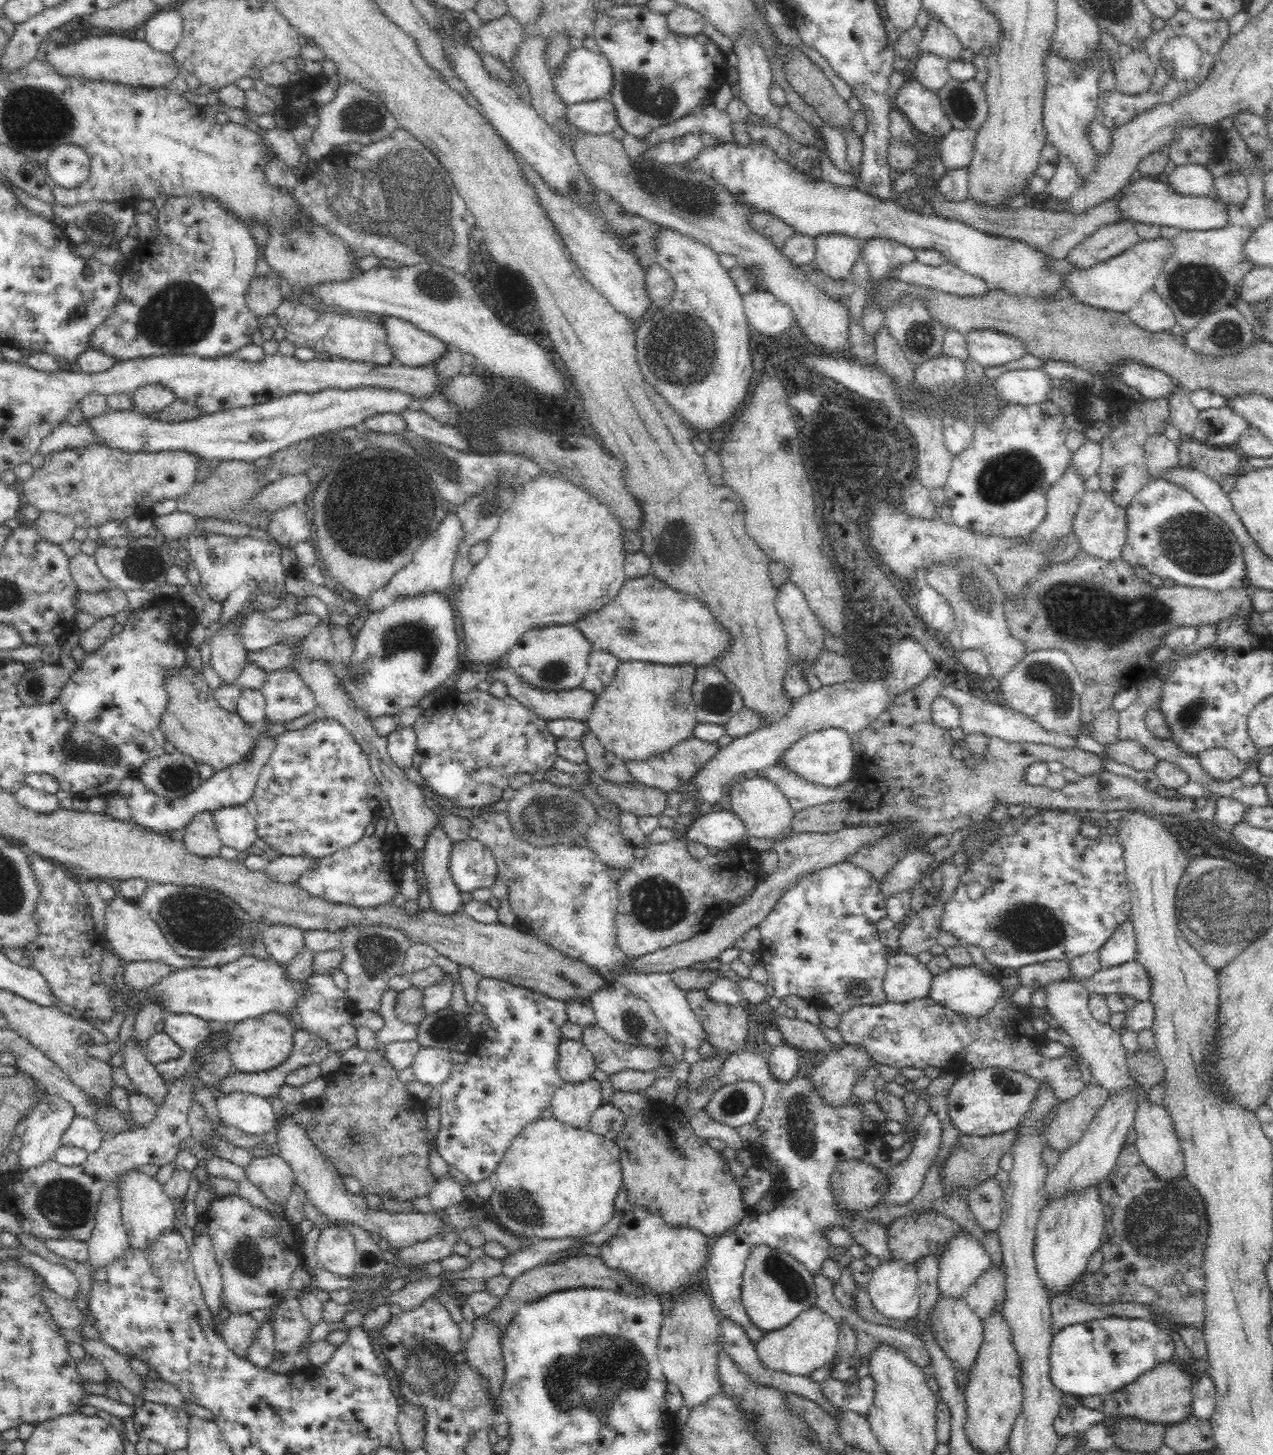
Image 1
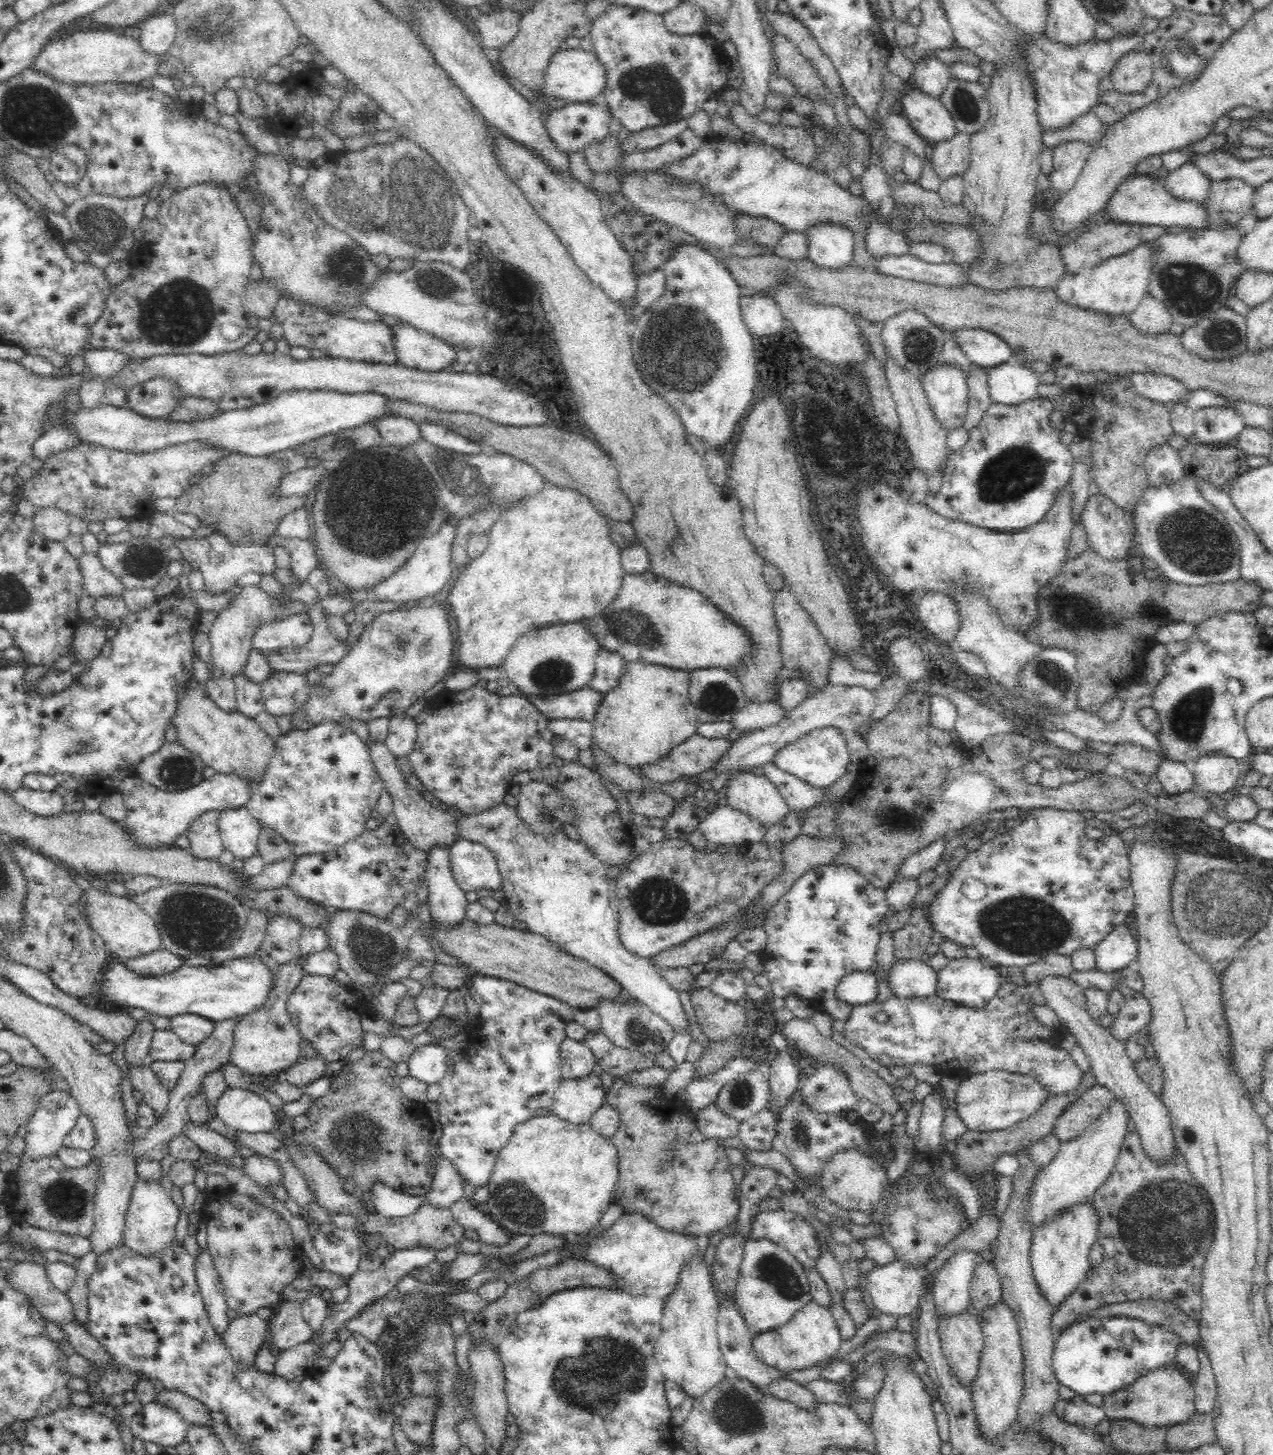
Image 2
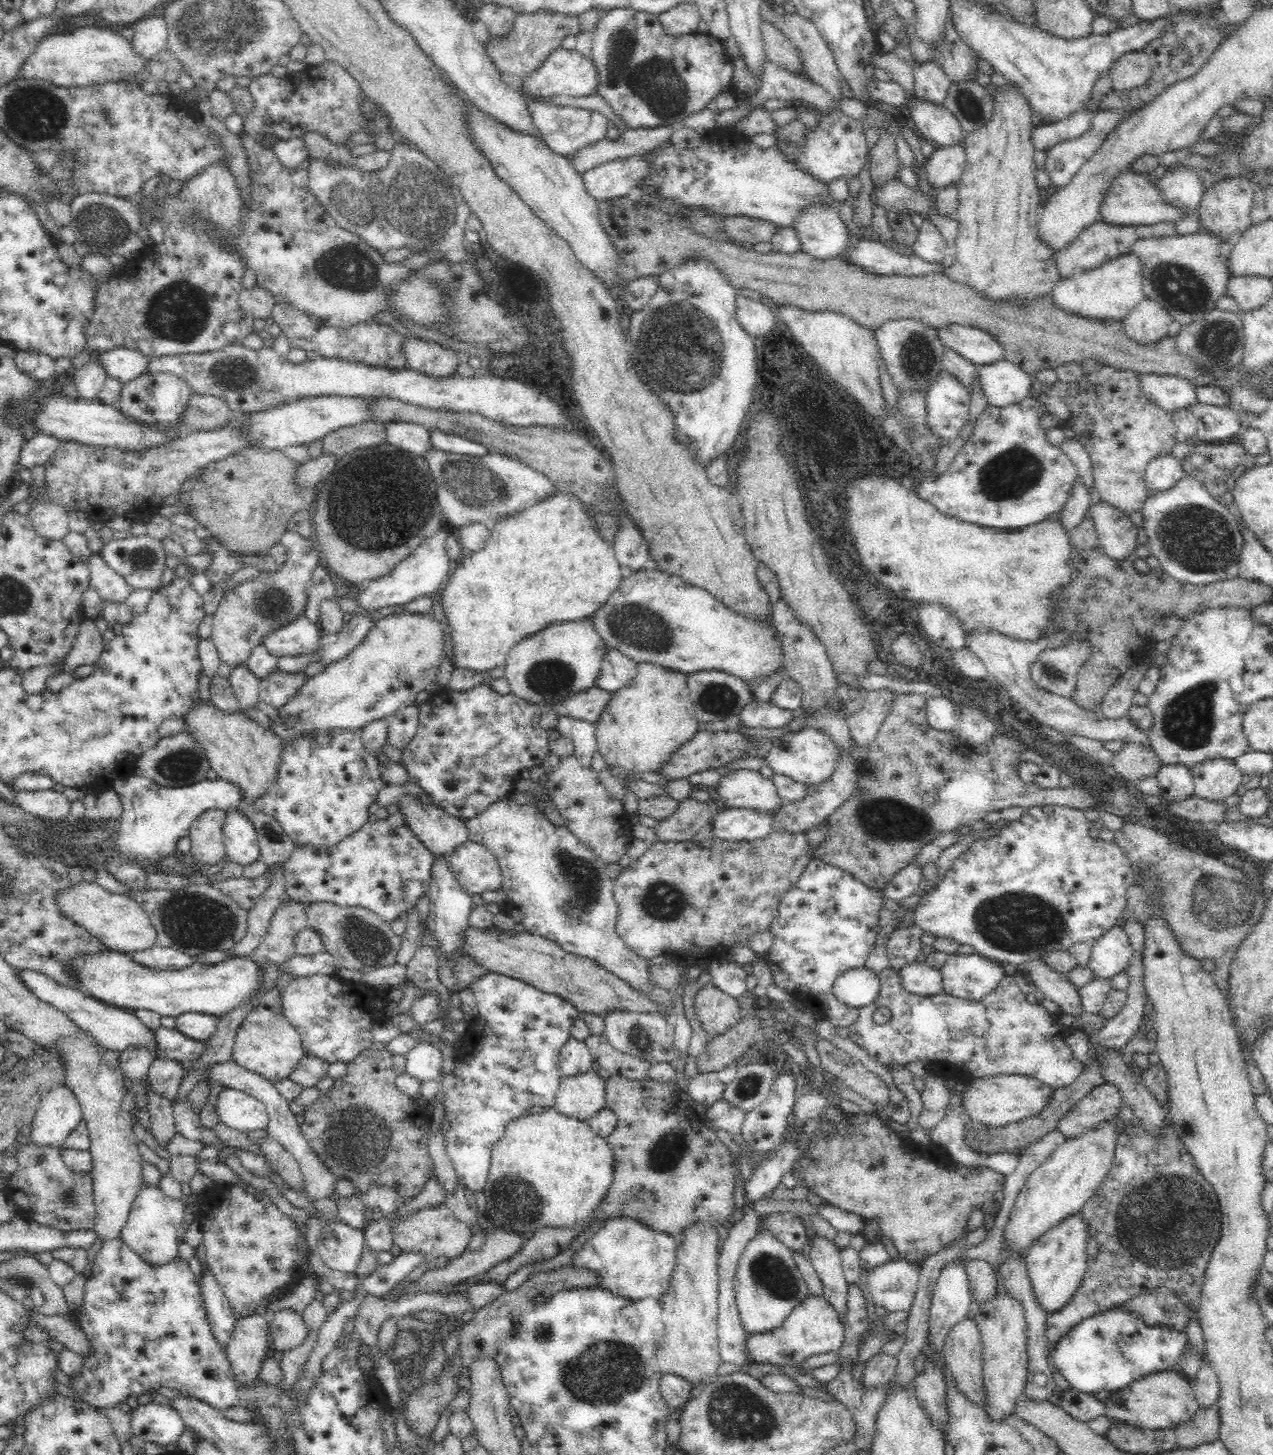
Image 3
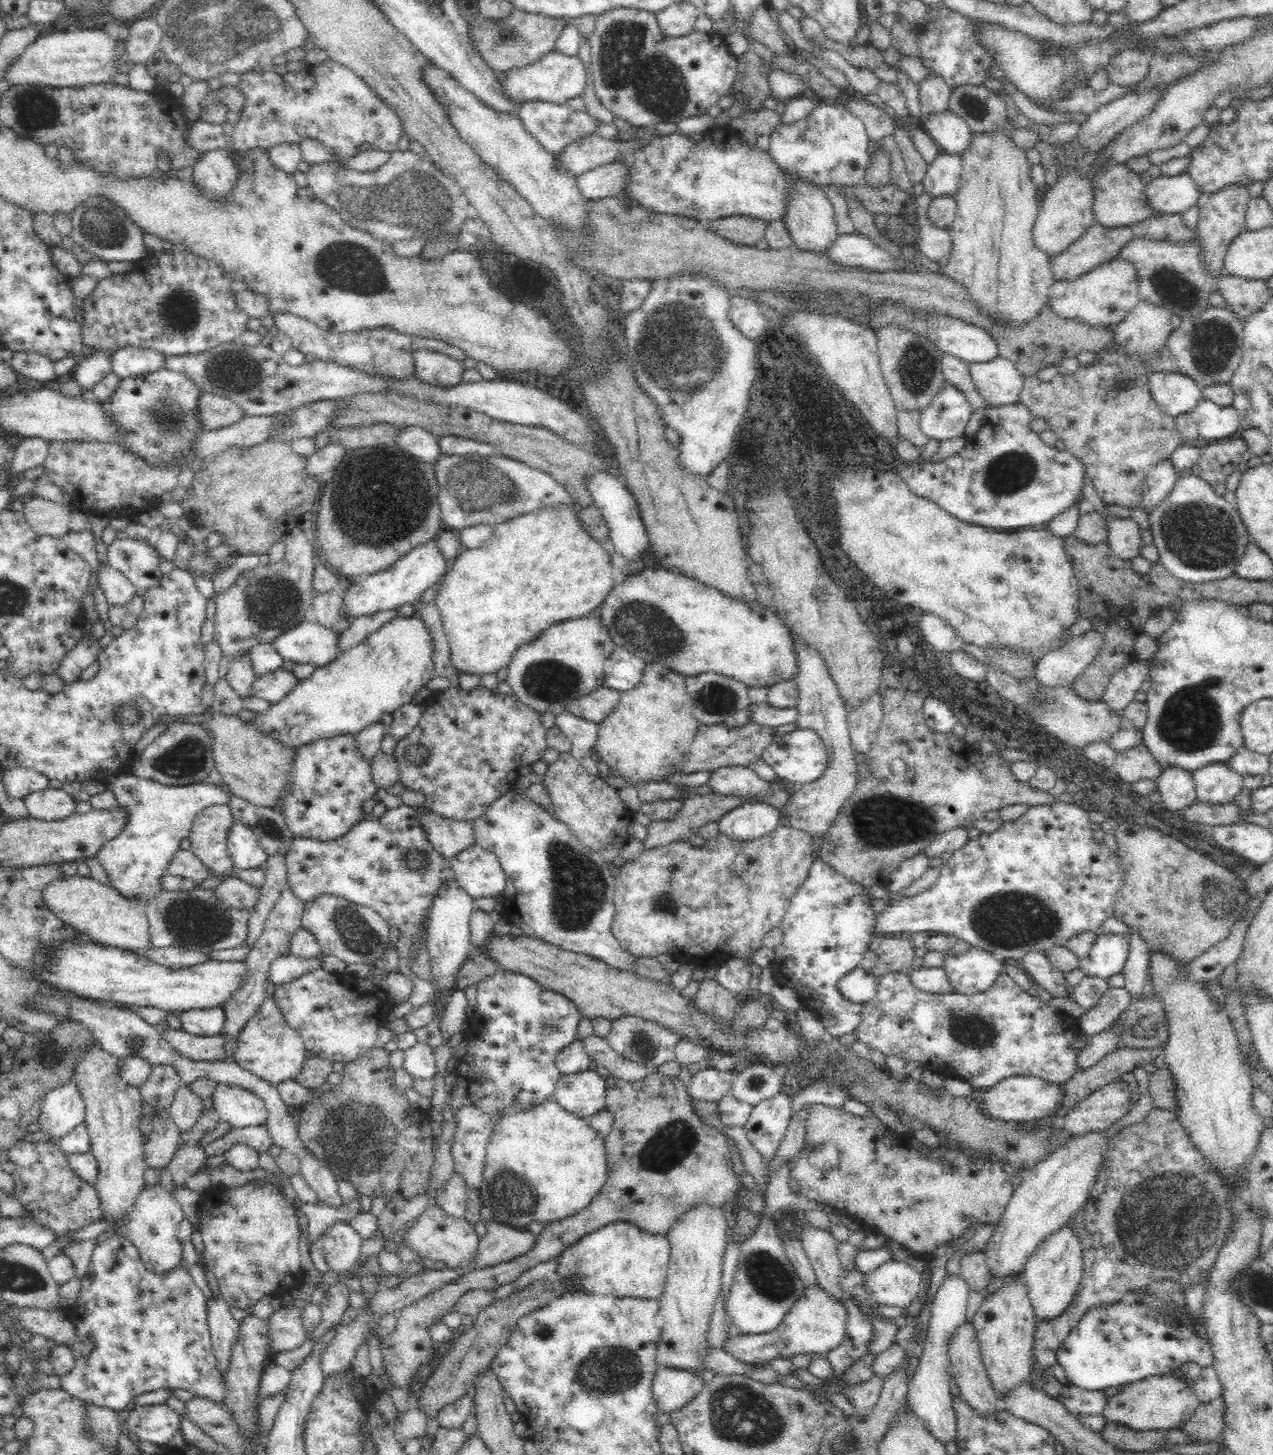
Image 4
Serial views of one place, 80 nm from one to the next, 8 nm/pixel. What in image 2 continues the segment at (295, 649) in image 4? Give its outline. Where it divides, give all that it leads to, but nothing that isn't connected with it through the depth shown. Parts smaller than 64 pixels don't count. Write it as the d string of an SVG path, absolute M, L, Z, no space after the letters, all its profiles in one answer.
M306 612L262 624L250 638L250 648L270 654L282 646L298 648L312 636L312 619Z

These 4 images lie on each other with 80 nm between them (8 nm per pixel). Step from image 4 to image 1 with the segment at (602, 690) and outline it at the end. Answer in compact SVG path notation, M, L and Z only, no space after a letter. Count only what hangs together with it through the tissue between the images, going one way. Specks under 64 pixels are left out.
M499 666L497 670L490 670L487 673L487 678L490 681L501 682L505 685L507 689L507 695L512 696L513 699L520 701L524 707L532 711L534 715L542 719L554 720L554 719L568 719L572 718L574 720L587 720L588 712L592 710L592 704L594 704L594 695L588 690L583 690L580 687L564 690L564 691L554 691L554 690L544 690L542 688L536 687L536 685L530 685L528 681L520 679L520 676L516 675L512 668L507 668L506 666Z

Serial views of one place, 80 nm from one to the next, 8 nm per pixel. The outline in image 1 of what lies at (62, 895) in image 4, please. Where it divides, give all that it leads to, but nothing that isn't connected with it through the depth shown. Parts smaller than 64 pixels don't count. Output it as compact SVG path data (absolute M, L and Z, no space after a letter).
M114 896L105 902L106 947L125 963L134 961L162 961L170 966L171 971L179 971L192 967L194 959L177 953L167 941L162 929L152 920L152 917L134 899Z

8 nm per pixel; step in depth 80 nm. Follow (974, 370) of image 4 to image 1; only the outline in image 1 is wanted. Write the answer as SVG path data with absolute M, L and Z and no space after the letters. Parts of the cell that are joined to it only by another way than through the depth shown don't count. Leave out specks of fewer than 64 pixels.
M1042 368L1008 370L992 380L999 397L1008 403L1040 404L1050 400L1052 378Z

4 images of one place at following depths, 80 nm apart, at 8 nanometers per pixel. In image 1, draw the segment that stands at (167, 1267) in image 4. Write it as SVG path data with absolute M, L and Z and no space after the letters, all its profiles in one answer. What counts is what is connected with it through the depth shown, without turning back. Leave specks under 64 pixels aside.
M136 1169L127 1171L116 1179L116 1197L120 1197L120 1218L126 1229L132 1248L146 1248L152 1244L164 1230L174 1229L175 1204L164 1192L155 1177L137 1172Z

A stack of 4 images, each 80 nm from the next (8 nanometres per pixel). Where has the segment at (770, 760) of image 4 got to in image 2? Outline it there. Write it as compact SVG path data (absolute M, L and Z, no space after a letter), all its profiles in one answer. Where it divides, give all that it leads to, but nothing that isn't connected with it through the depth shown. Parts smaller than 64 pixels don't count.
M824 727L811 730L808 734L798 740L787 744L782 750L776 753L773 763L794 776L817 786L818 788L829 787L847 771L847 766L852 764L848 750L847 740L843 732L834 727Z

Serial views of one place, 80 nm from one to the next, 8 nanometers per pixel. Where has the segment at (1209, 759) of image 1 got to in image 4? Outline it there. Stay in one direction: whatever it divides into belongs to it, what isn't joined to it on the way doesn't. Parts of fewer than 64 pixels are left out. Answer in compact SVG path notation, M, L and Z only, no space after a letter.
M1225 761L1206 764L1191 774L1197 801L1204 804L1232 803L1234 796L1245 790L1243 776L1227 766Z

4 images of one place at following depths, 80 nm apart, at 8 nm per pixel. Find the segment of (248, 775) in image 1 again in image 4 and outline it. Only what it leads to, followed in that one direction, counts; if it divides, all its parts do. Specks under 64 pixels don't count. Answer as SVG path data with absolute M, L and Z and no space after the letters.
M130 771L111 776L106 785L116 795L119 806L126 811L127 822L118 836L102 845L96 857L106 870L111 886L119 890L122 896L142 905L162 889L160 878L165 874L175 852L180 850L180 841L189 836L196 816L210 805L229 805L230 795L232 795L229 786L223 782L216 784L206 780L186 786L164 786L154 780L134 776Z

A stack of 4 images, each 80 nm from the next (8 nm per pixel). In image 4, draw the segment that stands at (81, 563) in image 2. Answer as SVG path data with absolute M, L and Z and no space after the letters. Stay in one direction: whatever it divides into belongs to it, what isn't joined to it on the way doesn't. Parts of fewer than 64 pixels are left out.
M99 560L98 585L110 606L126 605L138 591L118 570Z

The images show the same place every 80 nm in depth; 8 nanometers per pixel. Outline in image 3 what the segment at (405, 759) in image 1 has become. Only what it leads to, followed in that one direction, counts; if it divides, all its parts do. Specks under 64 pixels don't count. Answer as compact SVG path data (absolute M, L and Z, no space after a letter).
M412 704L402 707L388 717L387 741L398 750L405 749L414 738L418 726L419 707Z

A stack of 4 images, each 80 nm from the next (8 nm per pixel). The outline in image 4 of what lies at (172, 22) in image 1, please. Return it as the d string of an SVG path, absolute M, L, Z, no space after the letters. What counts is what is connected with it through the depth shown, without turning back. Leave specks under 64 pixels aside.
M150 15L128 23L129 35L124 41L125 56L130 64L145 63L158 50L163 37L162 27Z

